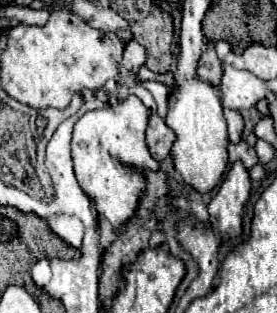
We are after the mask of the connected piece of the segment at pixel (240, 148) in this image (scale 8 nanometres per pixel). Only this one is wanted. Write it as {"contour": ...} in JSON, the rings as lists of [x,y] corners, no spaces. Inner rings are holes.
{"contour":[[[229,143],[229,147],[227,147],[227,153],[229,153],[229,163],[233,163],[233,161],[243,161],[245,163],[245,167],[247,169],[251,169],[255,163],[257,163],[257,153],[255,153],[255,149],[253,147],[249,147],[247,143]]]}

